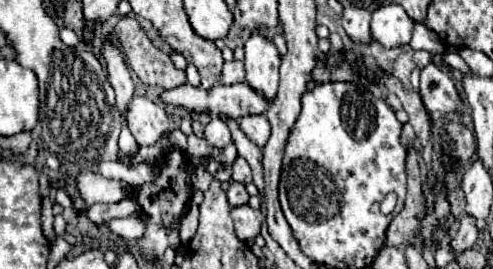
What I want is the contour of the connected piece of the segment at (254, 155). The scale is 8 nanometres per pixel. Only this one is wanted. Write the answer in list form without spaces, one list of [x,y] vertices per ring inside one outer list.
[[[228,119],[226,121],[226,125],[230,127],[230,131],[232,131],[232,141],[236,143],[236,147],[238,147],[238,155],[240,157],[244,157],[246,161],[248,161],[248,165],[250,165],[250,169],[252,169],[252,175],[254,175],[254,185],[258,187],[258,193],[260,193],[260,197],[264,197],[264,193],[262,193],[262,185],[264,185],[264,173],[262,173],[262,151],[240,131],[240,127],[238,127],[238,123],[236,121],[232,121],[232,119]]]

